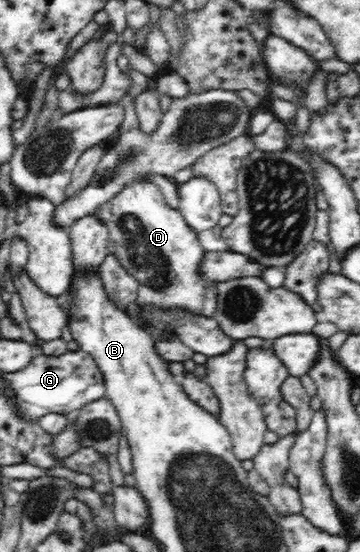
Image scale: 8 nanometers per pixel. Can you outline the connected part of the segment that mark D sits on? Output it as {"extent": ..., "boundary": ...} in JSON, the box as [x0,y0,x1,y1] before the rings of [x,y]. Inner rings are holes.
{"extent":[90,177,217,317],"boundary":[[[148,177],[125,186],[112,199],[98,206],[90,216],[102,220],[109,228],[106,241],[107,254],[114,254],[126,272],[138,280],[136,305],[161,307],[162,310],[177,310],[179,307],[205,317],[211,317],[216,311],[217,284],[210,282],[208,278],[202,278],[201,262],[205,252],[198,242],[198,235],[186,223],[179,209],[172,209],[166,204],[162,191],[156,184],[150,182]]]}

